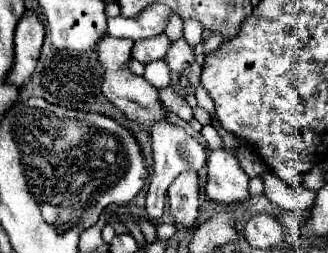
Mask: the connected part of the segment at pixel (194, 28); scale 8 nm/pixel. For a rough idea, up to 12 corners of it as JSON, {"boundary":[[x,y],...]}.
{"boundary":[[182,19],[184,39],[194,47],[202,39],[196,19]]}

